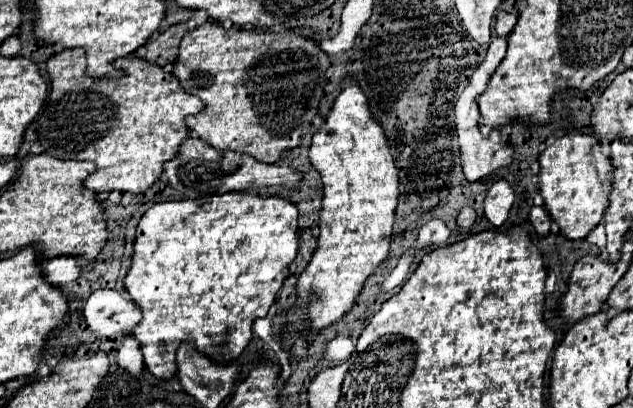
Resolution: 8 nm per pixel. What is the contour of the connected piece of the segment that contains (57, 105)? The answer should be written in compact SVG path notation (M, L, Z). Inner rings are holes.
M64 49L62 53L54 55L46 63L48 75L52 79L52 97L48 99L48 107L38 117L38 133L40 143L46 147L46 153L52 153L58 159L80 159L80 161L94 161L98 165L96 173L86 179L86 187L92 191L124 191L124 193L144 193L150 189L162 175L164 163L170 161L178 147L188 137L188 127L184 117L196 115L204 109L204 103L186 93L178 79L172 73L164 73L158 65L148 65L148 73L138 71L136 77L88 77L86 75L86 51L82 49Z

